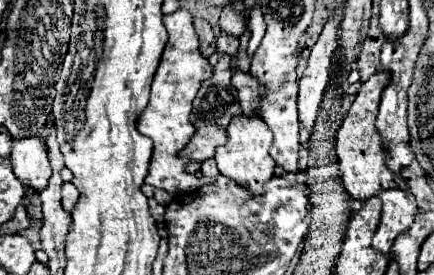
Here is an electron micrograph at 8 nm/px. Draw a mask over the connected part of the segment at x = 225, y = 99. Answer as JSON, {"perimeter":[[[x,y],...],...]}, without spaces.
{"perimeter":[[[219,53],[219,63],[215,65],[215,71],[211,75],[211,79],[205,79],[201,83],[201,89],[199,89],[199,95],[195,97],[193,101],[193,111],[191,111],[191,123],[195,125],[195,135],[191,137],[191,141],[187,143],[185,149],[181,149],[179,153],[191,161],[197,161],[197,163],[203,163],[205,159],[211,159],[215,155],[215,149],[219,145],[225,145],[227,143],[227,133],[225,133],[225,127],[229,125],[229,121],[235,117],[235,115],[241,115],[241,107],[239,107],[239,97],[237,97],[237,91],[235,87],[231,87],[231,57],[229,55],[223,55]]]}

